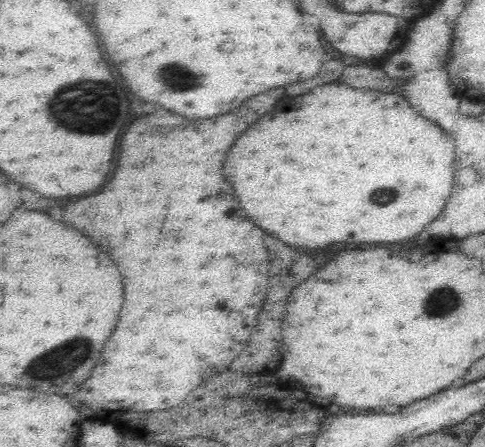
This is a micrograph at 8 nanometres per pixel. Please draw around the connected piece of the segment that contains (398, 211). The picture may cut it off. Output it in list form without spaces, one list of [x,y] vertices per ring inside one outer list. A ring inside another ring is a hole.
[[[325,84],[325,86],[313,88],[311,92],[307,92],[303,96],[279,100],[277,106],[267,116],[259,118],[257,124],[251,124],[251,128],[245,132],[245,136],[241,136],[241,140],[237,140],[237,144],[233,144],[233,148],[229,150],[229,156],[225,160],[225,176],[235,186],[235,192],[241,200],[241,208],[245,210],[245,214],[249,214],[253,224],[257,224],[265,232],[275,234],[279,240],[283,240],[289,246],[319,248],[319,246],[333,244],[333,242],[383,242],[383,244],[387,244],[387,242],[401,242],[401,240],[421,234],[425,230],[425,226],[429,222],[433,222],[444,211],[454,185],[455,155],[456,144],[453,144],[452,137],[437,123],[426,119],[415,109],[410,108],[408,101],[400,93],[386,93],[375,89],[361,90],[345,84]],[[283,170],[285,170],[285,198],[261,196],[263,194],[261,190],[273,190],[275,182],[279,182],[279,180],[283,182]],[[379,190],[391,190],[393,198],[385,204],[379,204],[377,200],[373,200],[375,192],[379,192]]]

